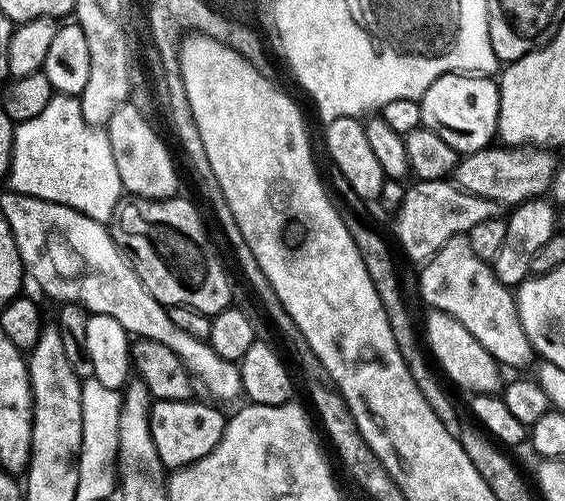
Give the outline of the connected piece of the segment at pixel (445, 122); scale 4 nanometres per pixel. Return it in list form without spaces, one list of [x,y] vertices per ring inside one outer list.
[[[453,73],[438,77],[420,100],[420,121],[429,127],[446,145],[454,150],[467,153],[481,151],[497,138],[500,88],[497,80],[479,73]]]

